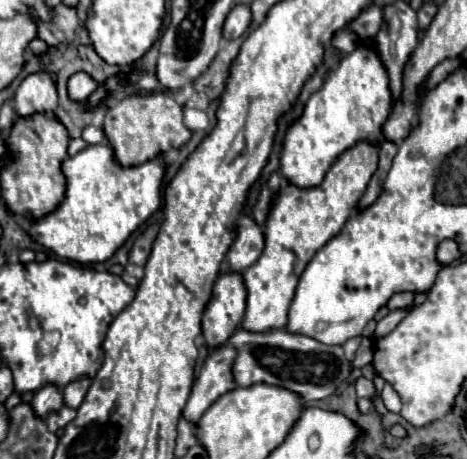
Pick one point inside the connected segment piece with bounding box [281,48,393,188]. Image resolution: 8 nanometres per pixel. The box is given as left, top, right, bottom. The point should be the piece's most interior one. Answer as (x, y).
(355, 99)

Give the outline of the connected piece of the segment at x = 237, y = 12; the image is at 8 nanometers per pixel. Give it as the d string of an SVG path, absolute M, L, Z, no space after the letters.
M237 4L237 8L233 8L233 12L229 12L227 20L225 20L225 28L223 28L223 36L227 40L233 40L233 38L239 38L247 32L251 24L251 12L249 12L249 6L245 4Z

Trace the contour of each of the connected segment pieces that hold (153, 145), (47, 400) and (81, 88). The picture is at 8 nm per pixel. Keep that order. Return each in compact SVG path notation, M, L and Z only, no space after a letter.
M155 92L155 94L133 94L133 96L125 96L117 102L113 102L109 108L107 108L107 114L105 114L105 136L109 138L109 144L115 152L115 158L119 160L119 164L123 166L137 166L137 164L143 164L171 148L179 148L183 146L189 138L191 138L191 130L183 124L183 106L175 102L175 98L167 92Z
M49 384L49 388L41 388L41 392L35 394L31 404L33 404L33 410L37 412L37 416L45 418L49 412L65 406L63 390L61 388L53 388L53 384Z
M75 72L69 78L67 92L69 92L69 98L73 102L85 102L95 88L97 88L97 82L87 72Z

